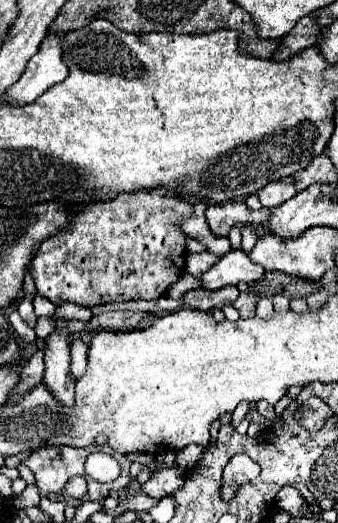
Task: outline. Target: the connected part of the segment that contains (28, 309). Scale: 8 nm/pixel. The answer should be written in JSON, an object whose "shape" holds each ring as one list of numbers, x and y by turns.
{"shape":[[24,298,24,300,20,300,20,304,18,304,18,314,20,314,20,318,22,318,30,328,34,328,34,324,36,324,36,316,34,316,32,298]]}

